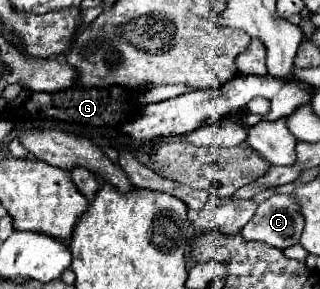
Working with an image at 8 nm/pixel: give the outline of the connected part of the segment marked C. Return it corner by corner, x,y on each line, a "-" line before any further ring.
276,194
260,202
254,218
240,230
246,240
264,242
274,248
288,248
300,242
304,216
290,194

